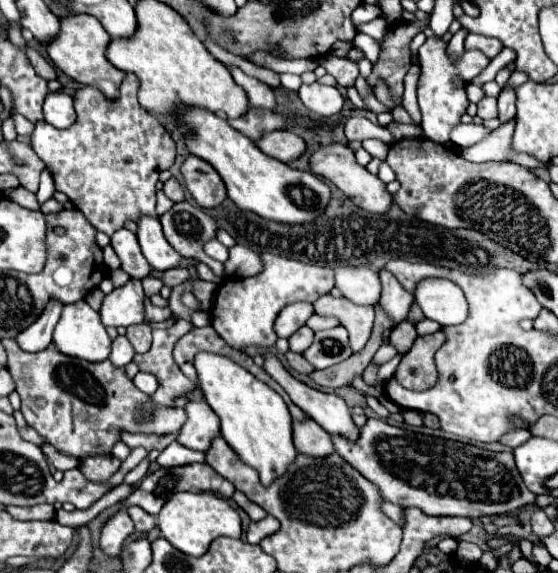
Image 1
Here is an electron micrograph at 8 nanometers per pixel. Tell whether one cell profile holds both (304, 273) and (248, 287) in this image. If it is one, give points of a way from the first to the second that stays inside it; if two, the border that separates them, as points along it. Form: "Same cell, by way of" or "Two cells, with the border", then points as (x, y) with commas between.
Same cell, by way of (276, 281)

